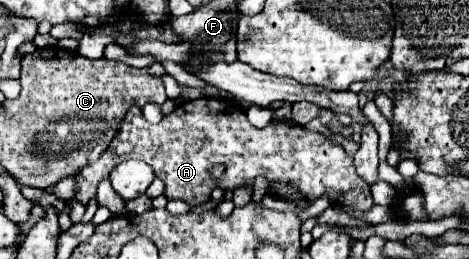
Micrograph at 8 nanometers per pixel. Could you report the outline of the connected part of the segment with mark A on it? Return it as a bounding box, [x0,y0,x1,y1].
[75,98,373,210]

